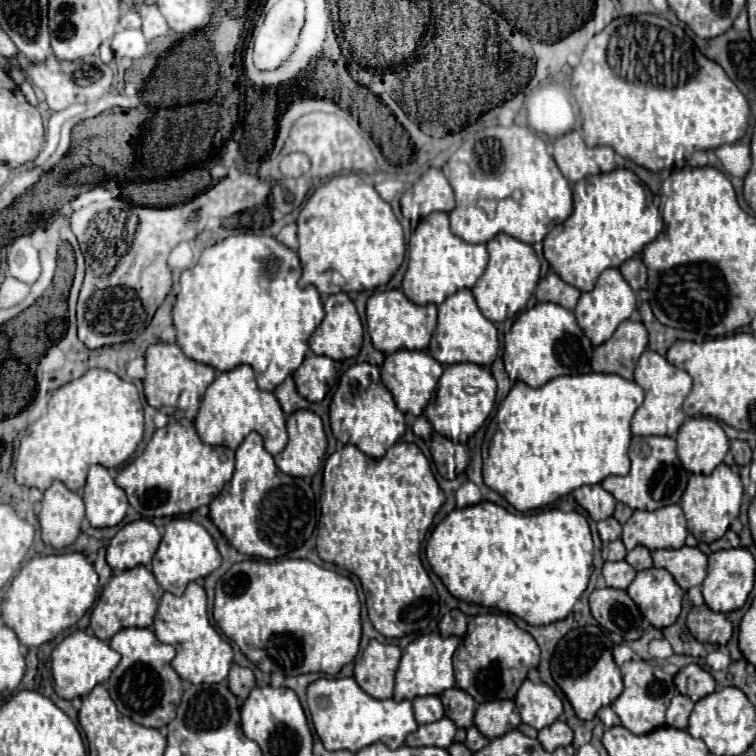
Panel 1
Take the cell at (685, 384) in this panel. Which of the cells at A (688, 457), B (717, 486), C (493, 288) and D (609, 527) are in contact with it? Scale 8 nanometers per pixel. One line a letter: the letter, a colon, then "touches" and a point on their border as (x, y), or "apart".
A: touches (681, 426)
B: apart
C: apart
D: apart

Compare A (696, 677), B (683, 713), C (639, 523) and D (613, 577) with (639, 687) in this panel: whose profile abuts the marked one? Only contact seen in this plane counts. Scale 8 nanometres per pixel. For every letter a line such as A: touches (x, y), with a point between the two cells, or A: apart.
A: touches (674, 684)
B: touches (667, 708)
C: apart
D: apart

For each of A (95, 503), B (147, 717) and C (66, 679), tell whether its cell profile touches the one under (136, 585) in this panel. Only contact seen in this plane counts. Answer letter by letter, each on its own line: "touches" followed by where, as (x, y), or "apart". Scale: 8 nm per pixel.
A: apart
B: touches (129, 627)
C: touches (97, 636)

